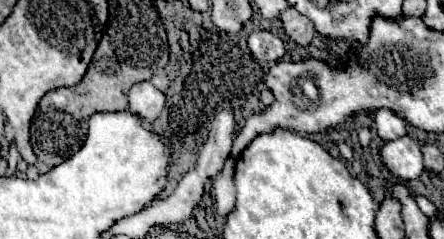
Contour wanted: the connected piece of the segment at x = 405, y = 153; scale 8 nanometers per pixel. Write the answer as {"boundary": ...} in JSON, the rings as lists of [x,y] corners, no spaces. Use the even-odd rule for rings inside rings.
{"boundary":[[[408,134],[398,140],[386,142],[382,148],[382,162],[388,166],[394,178],[402,182],[418,180],[424,170],[422,144]]]}

